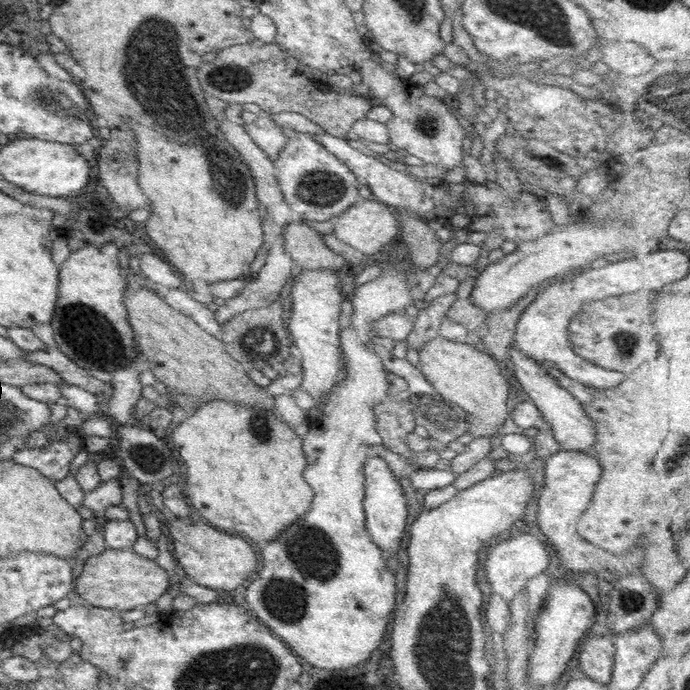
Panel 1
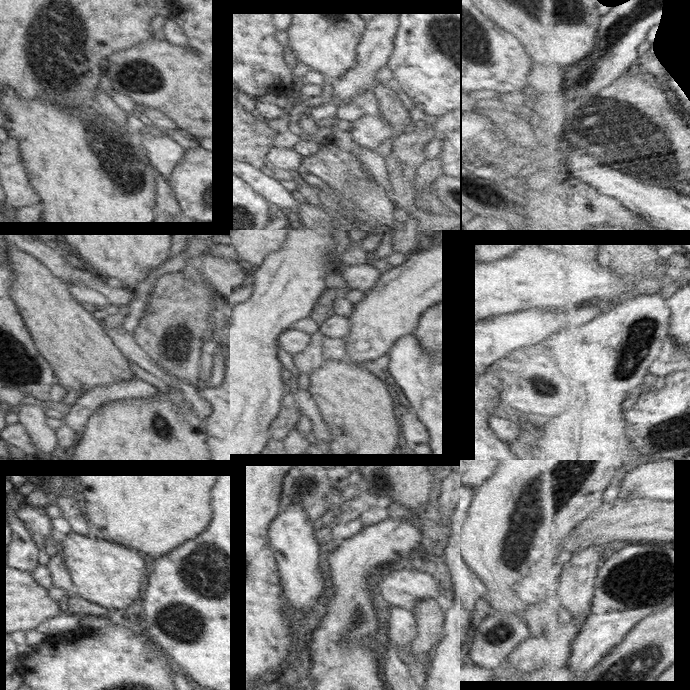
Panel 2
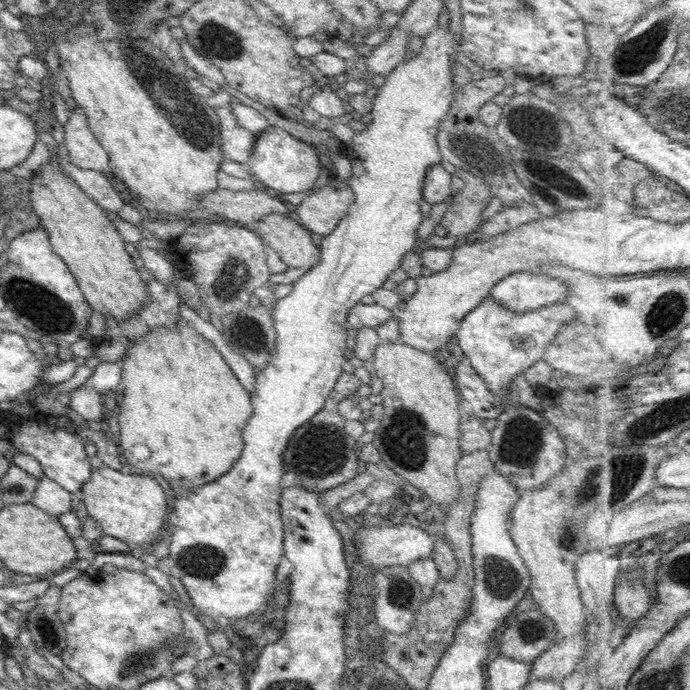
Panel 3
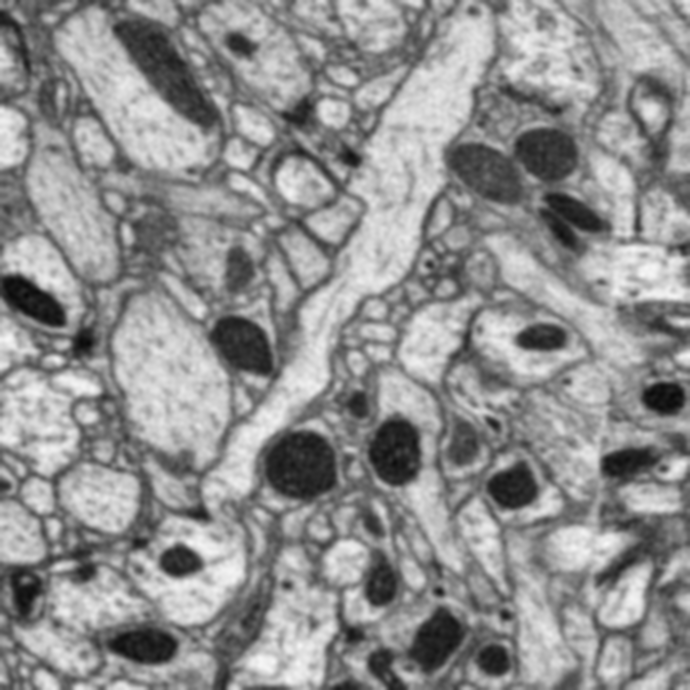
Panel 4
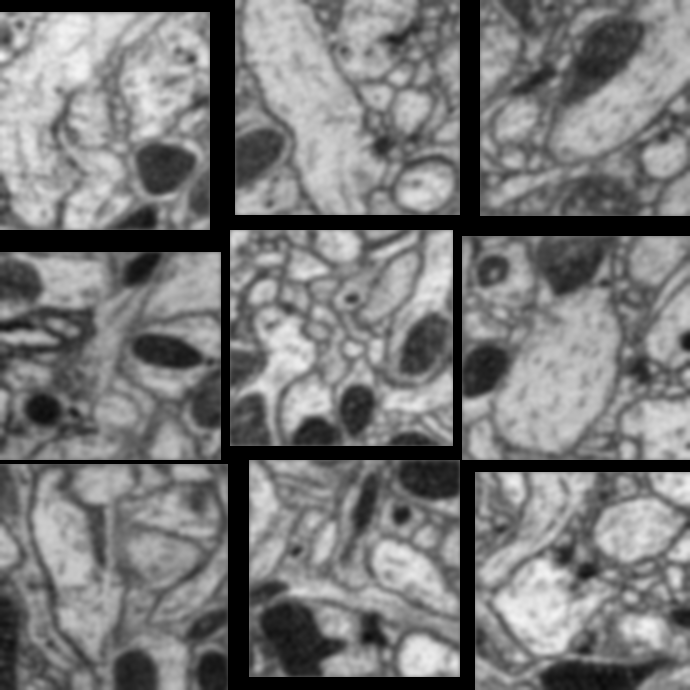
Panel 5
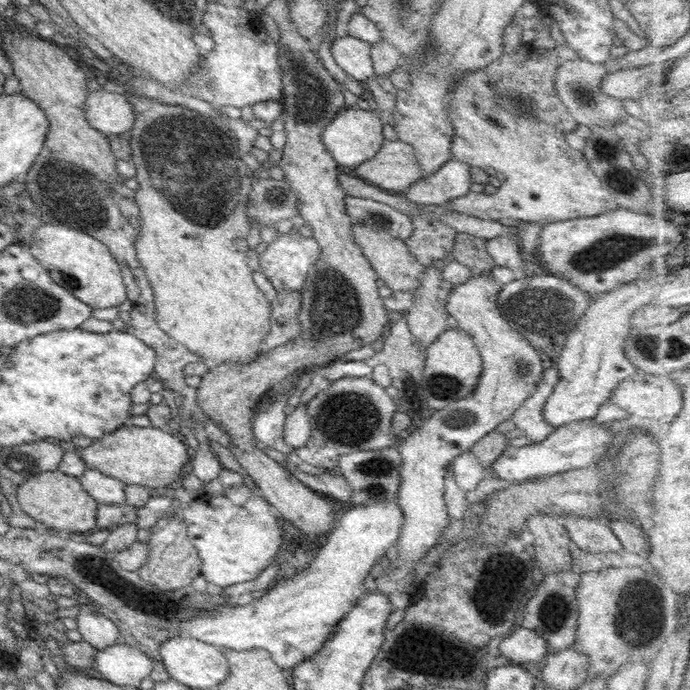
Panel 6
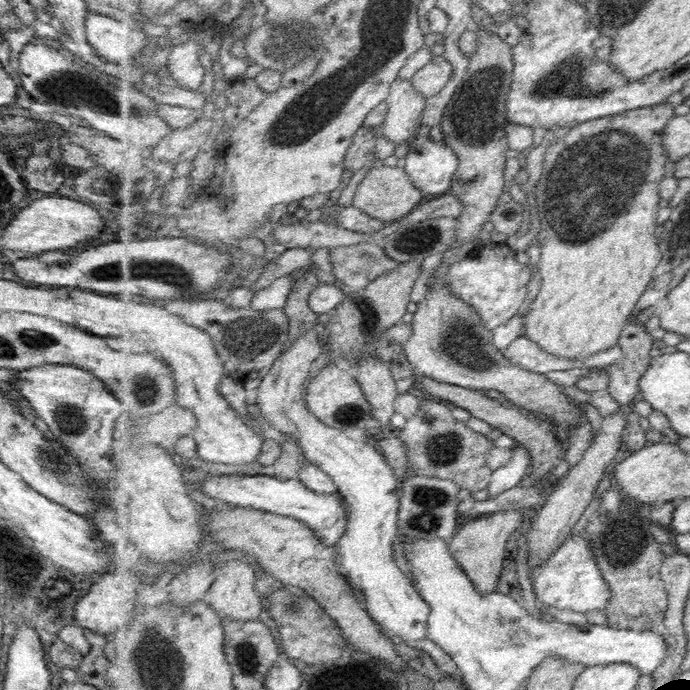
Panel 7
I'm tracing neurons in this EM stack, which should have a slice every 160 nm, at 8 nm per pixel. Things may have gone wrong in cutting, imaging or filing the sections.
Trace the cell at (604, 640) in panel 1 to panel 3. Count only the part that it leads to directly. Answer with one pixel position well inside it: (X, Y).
(506, 677)

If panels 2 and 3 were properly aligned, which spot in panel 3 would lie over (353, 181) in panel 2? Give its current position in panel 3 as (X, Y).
(406, 134)

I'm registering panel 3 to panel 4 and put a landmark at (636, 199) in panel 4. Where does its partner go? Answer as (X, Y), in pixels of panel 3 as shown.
(626, 171)

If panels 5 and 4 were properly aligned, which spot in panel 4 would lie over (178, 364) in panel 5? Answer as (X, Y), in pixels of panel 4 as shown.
(531, 346)

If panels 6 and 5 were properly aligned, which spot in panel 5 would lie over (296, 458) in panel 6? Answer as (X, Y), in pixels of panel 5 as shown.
(495, 534)

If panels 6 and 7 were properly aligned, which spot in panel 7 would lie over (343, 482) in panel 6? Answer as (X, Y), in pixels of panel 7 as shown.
(444, 505)

